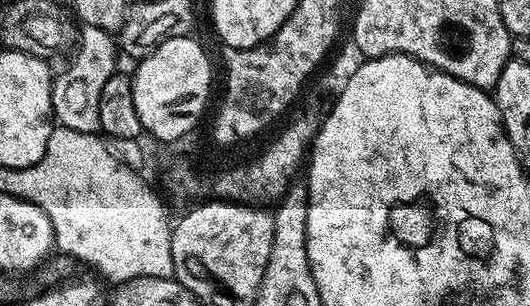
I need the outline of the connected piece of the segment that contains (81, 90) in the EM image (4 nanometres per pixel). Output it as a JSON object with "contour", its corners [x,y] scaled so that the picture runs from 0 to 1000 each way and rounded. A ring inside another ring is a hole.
{"contour":[[[158,82],[147,124],[147,167],[136,206],[102,258],[98,297],[100,392],[138,431],[179,438],[187,422],[189,301],[208,248],[221,242],[226,160],[217,118],[181,85]]]}

